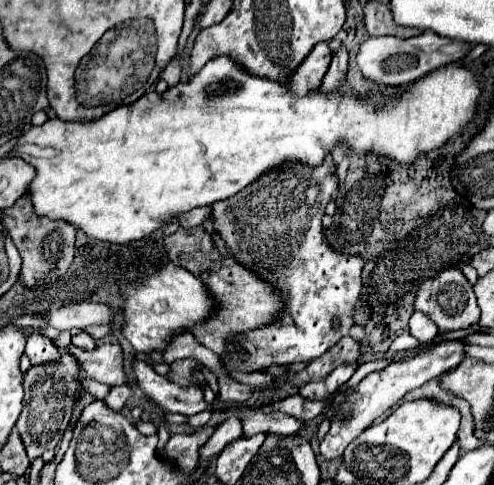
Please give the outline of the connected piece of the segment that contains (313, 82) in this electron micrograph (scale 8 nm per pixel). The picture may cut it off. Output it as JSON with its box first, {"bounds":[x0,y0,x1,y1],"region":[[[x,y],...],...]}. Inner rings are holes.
{"bounds":[289,42,331,94],"region":[[[319,42],[309,56],[293,70],[289,76],[289,86],[295,88],[295,94],[307,94],[307,90],[317,88],[327,72],[327,66],[331,62],[331,50],[327,42]]]}

